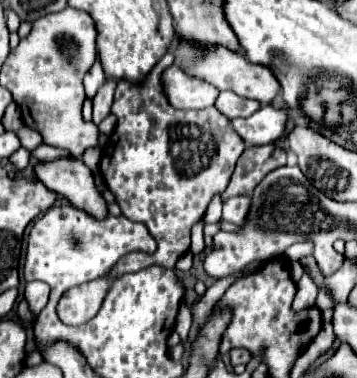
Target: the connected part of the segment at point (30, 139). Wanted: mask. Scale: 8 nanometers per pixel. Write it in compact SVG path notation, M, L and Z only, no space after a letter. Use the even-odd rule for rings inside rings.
M20 128L18 132L16 132L16 136L20 138L20 142L22 142L22 146L32 154L38 146L42 146L42 136L36 132L36 130L30 130L30 128Z

